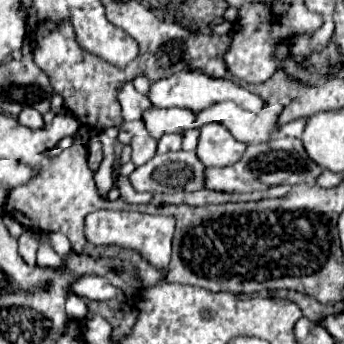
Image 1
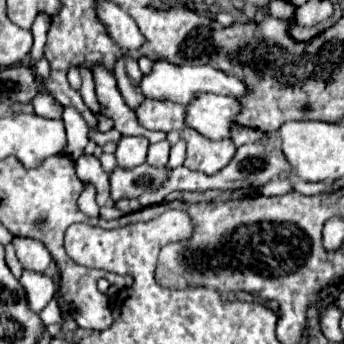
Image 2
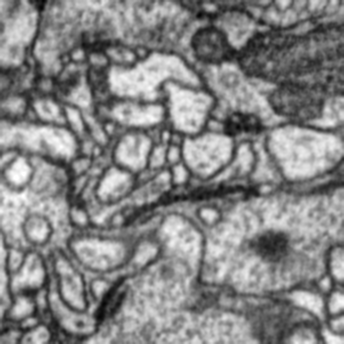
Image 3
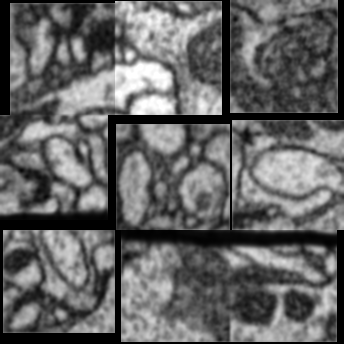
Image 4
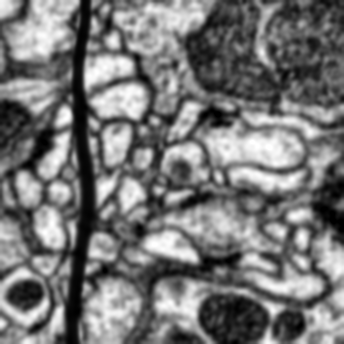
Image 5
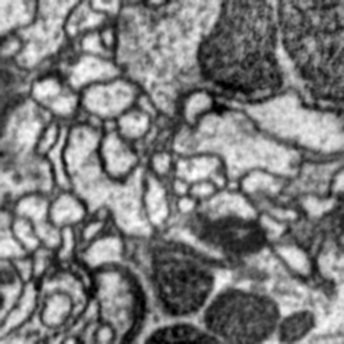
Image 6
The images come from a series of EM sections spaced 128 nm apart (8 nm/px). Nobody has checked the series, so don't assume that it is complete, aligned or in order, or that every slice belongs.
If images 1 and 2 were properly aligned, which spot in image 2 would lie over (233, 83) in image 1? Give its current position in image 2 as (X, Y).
(247, 78)

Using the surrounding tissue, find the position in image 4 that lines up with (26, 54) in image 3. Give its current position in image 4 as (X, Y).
(35, 71)

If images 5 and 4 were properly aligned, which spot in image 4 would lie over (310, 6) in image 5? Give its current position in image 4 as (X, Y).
(317, 11)

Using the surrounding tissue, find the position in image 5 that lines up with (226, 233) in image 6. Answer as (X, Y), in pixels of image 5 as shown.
(210, 233)

